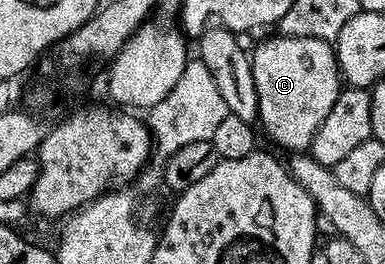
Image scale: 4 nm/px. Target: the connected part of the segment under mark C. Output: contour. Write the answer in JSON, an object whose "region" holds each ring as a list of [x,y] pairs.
{"region":[[[274,35],[250,53],[254,87],[258,91],[258,125],[276,145],[292,151],[308,151],[326,115],[338,99],[342,74],[336,63],[336,50],[318,38]]]}

